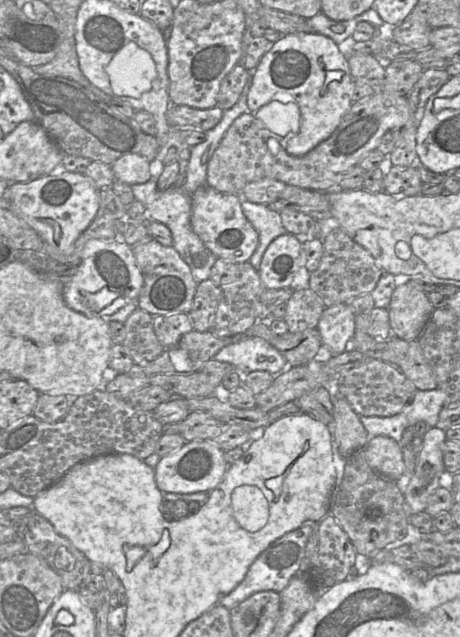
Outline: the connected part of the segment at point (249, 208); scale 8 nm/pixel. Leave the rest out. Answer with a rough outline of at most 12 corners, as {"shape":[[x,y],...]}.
{"shape":[[243,200],[244,215],[259,235],[249,262],[259,271],[269,244],[287,233],[279,212]]}

